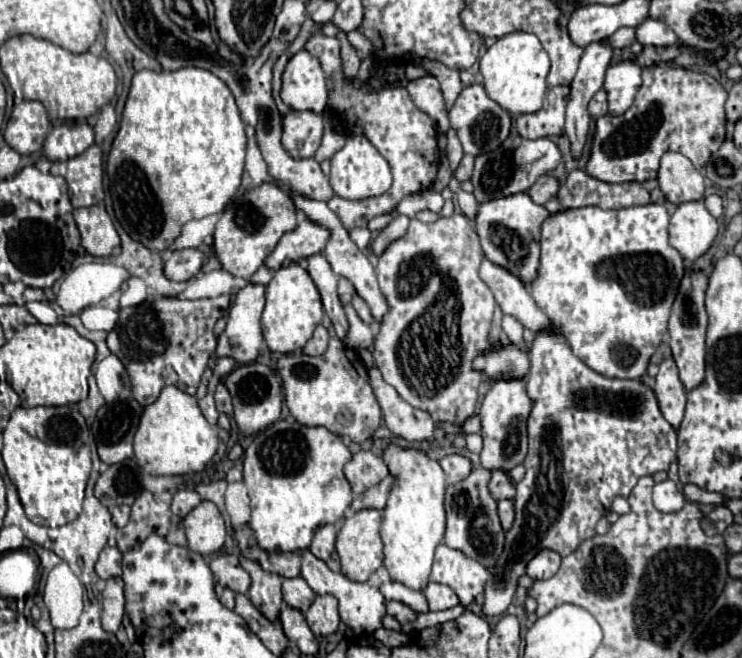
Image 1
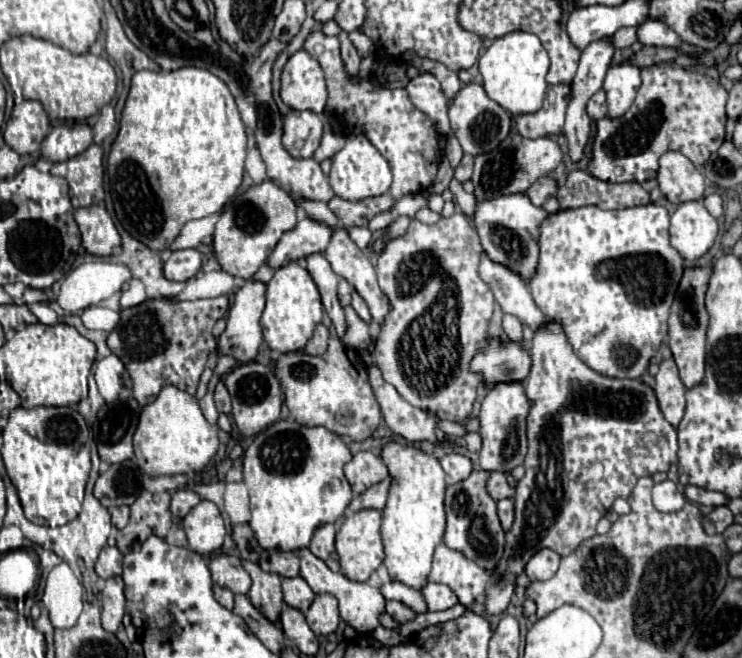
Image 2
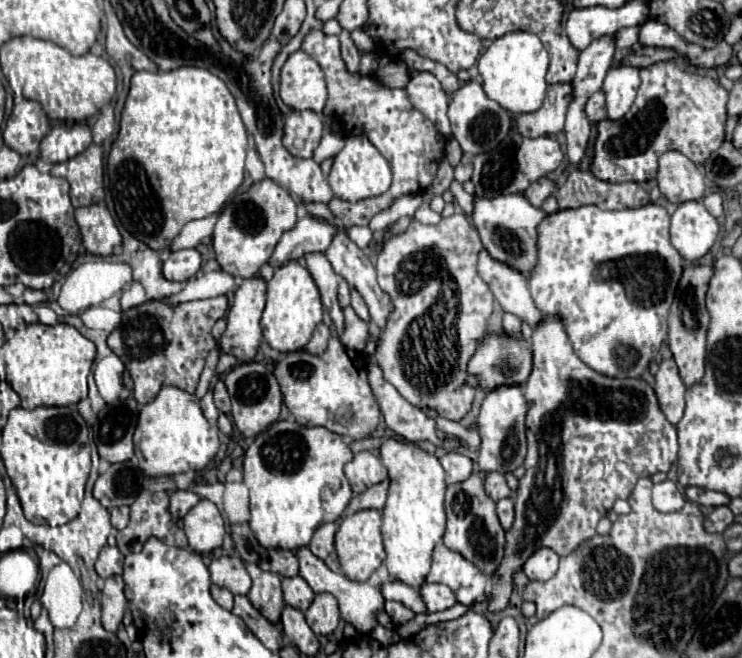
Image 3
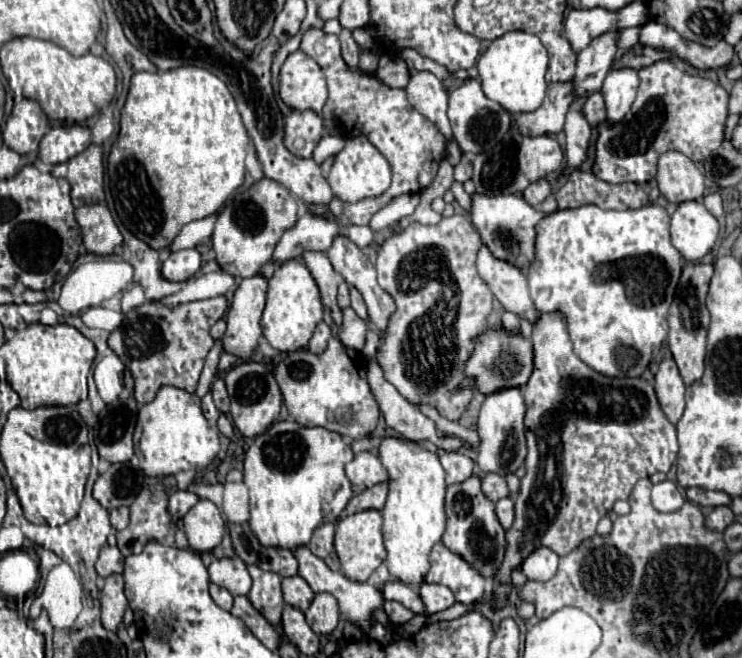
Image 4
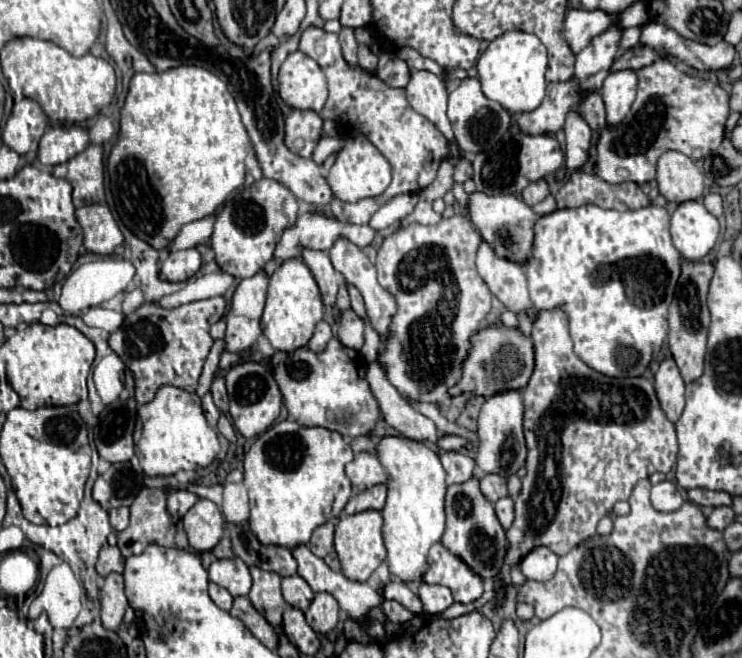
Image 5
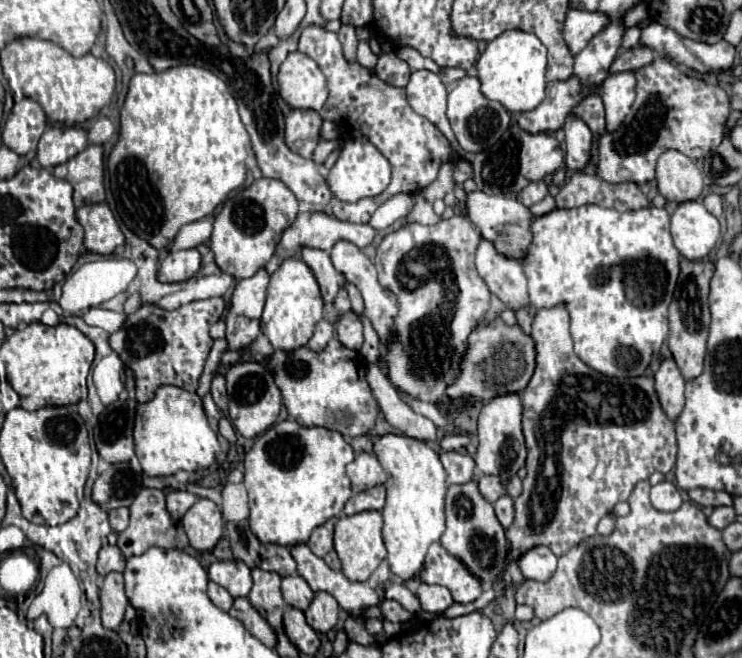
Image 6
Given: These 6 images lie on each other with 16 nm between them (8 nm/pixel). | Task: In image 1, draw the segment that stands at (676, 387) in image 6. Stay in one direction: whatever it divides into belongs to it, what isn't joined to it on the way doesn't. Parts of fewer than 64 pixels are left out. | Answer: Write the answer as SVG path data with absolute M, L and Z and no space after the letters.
M672 358L662 360L660 372L656 376L654 394L658 398L658 406L664 418L670 422L674 430L680 428L684 420L684 406L686 406L686 390L678 378L678 368Z

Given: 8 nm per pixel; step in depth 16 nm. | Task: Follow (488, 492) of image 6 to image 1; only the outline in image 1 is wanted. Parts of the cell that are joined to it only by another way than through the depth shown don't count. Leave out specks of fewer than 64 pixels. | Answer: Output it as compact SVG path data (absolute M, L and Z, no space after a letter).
M502 470L492 472L492 480L490 480L488 488L496 500L504 500L504 498L514 500L514 496L516 496L516 486L510 482L508 474Z

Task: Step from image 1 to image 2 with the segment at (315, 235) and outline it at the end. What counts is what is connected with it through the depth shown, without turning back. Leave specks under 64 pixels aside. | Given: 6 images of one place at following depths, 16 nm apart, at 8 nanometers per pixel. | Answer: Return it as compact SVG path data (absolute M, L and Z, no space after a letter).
M304 218L296 224L296 228L292 232L286 232L280 238L274 252L266 260L266 264L276 270L276 268L282 268L290 262L302 260L310 254L322 252L330 240L330 234L332 234L330 228L326 228L324 224Z

